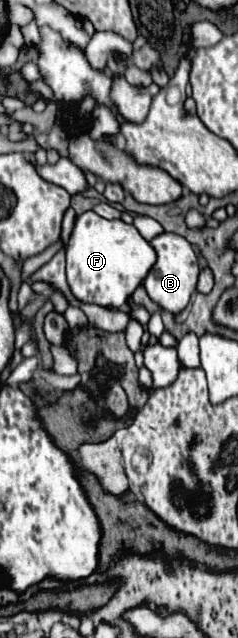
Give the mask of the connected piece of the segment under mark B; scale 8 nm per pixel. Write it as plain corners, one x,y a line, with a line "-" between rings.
175,233
157,235
155,239
151,239
151,247
157,253
157,263
149,271
149,279
145,279
145,291
149,285
147,295
157,305
161,305
169,313
179,313
187,307
191,295
197,291
197,277
199,277
197,255
195,255
191,243
187,243
187,239
183,239
181,235
175,235

